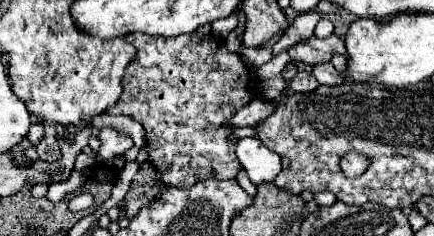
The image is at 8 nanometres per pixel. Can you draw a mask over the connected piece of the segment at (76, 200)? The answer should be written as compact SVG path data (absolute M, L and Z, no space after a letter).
M82 193L75 196L68 204L70 211L84 210L93 205L93 197L91 194Z

